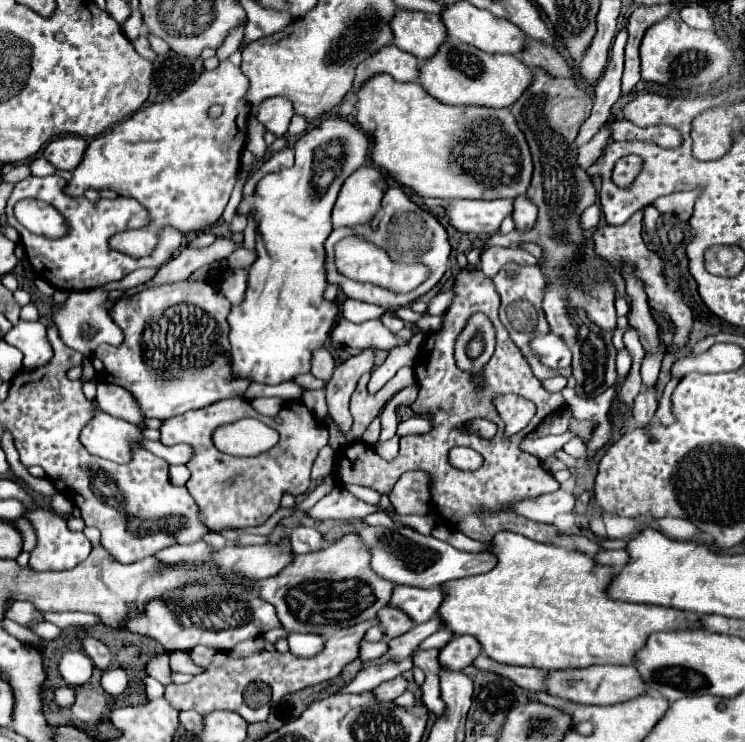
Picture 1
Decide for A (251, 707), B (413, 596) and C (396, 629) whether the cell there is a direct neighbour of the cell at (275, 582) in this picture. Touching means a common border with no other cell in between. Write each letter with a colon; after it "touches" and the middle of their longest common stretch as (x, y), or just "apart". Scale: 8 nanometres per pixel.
A: touches (350, 627)
B: touches (390, 595)
C: touches (378, 611)

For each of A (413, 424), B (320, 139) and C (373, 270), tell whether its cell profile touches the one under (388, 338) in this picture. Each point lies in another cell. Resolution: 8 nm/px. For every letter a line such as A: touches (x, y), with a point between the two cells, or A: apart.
A: apart
B: touches (333, 329)
C: apart

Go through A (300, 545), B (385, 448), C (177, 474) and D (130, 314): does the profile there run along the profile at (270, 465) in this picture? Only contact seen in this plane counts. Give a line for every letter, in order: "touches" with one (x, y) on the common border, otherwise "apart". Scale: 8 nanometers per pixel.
A: apart
B: apart
C: touches (190, 474)
D: touches (202, 407)

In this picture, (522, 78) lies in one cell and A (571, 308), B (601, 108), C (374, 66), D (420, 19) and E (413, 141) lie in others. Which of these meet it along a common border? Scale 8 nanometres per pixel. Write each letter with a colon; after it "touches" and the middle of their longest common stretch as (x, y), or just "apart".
A: touches (525, 88)
B: apart
C: touches (417, 70)
D: touches (435, 51)
E: touches (457, 104)

